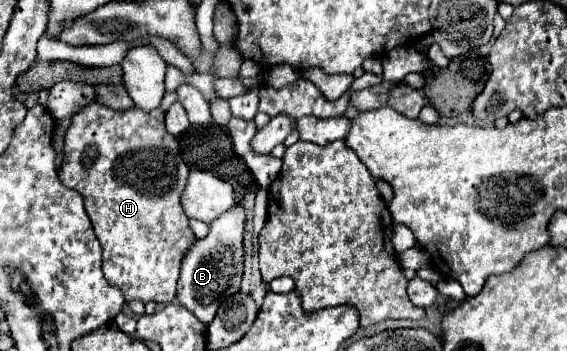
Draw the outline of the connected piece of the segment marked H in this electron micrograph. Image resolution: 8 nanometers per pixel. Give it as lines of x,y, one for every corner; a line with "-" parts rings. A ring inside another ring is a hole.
98,102
82,108
66,132
64,162
58,178
64,186
76,190
84,198
86,214
92,220
96,238
102,244
102,270
108,284
124,292
124,302
156,302
170,304
174,300
180,260
184,252
194,244
196,236
188,226
188,216
180,206
180,194
186,186
188,166
180,156
178,142
166,132
164,112
158,108
144,112
140,108
128,108
124,112
110,110

